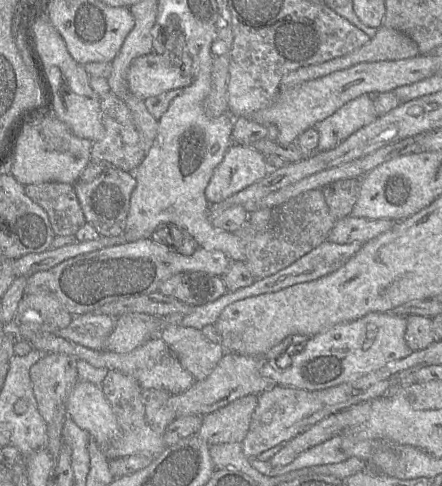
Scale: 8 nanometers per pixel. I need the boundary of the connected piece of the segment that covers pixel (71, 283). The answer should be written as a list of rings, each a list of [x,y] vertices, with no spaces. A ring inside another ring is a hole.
[[[151,238],[104,247],[63,261],[55,267],[28,277],[24,294],[50,292],[73,316],[94,312],[100,307],[156,292],[162,282],[181,272],[201,271],[218,276],[228,270],[231,260],[219,250],[197,247],[191,255],[183,255]]]

